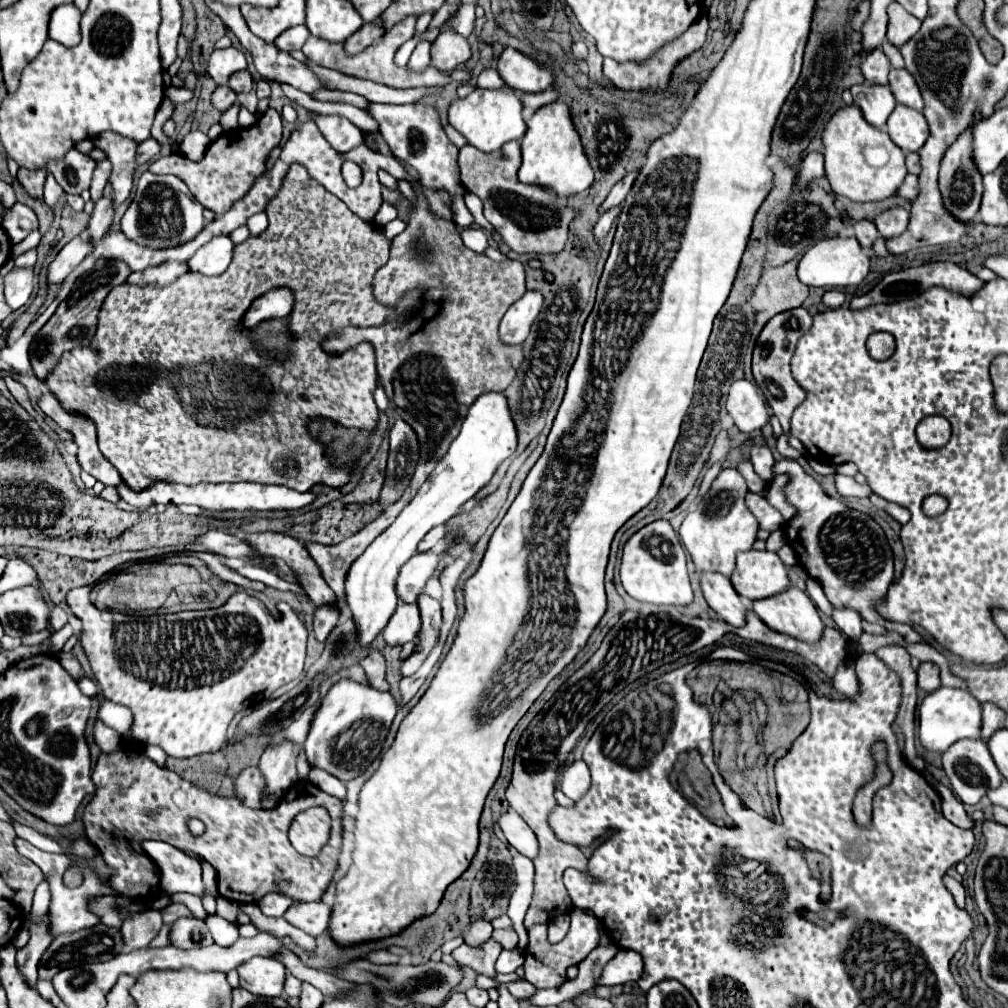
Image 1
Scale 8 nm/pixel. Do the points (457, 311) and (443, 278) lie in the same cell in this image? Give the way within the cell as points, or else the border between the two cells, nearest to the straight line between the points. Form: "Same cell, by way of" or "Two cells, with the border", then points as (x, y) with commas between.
Same cell, by way of (446, 297)

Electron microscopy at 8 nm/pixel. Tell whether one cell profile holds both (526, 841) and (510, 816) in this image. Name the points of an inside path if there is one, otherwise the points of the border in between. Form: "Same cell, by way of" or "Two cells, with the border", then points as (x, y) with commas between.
Same cell, by way of (515, 829)

